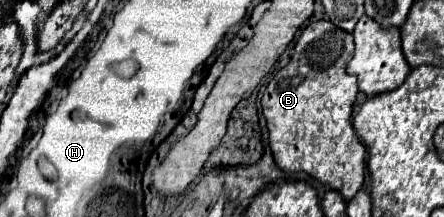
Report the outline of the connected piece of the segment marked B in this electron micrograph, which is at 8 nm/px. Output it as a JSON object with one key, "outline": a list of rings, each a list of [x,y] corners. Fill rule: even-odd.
{"outline":[[[315,21],[301,31],[301,37],[295,43],[295,53],[287,67],[279,69],[267,85],[267,91],[261,99],[263,115],[269,129],[269,145],[275,157],[275,163],[283,171],[305,171],[323,185],[339,191],[345,201],[351,201],[365,181],[365,157],[367,149],[359,141],[353,125],[351,113],[357,97],[357,79],[345,71],[347,63],[353,57],[353,35],[337,29],[331,21]]]}

